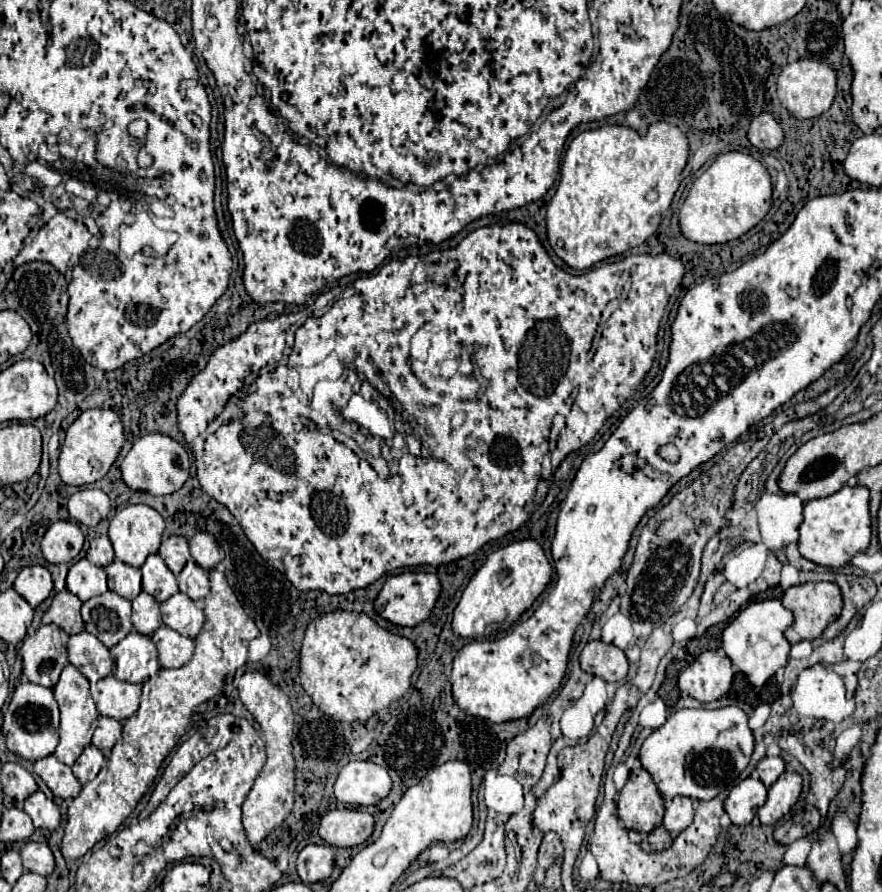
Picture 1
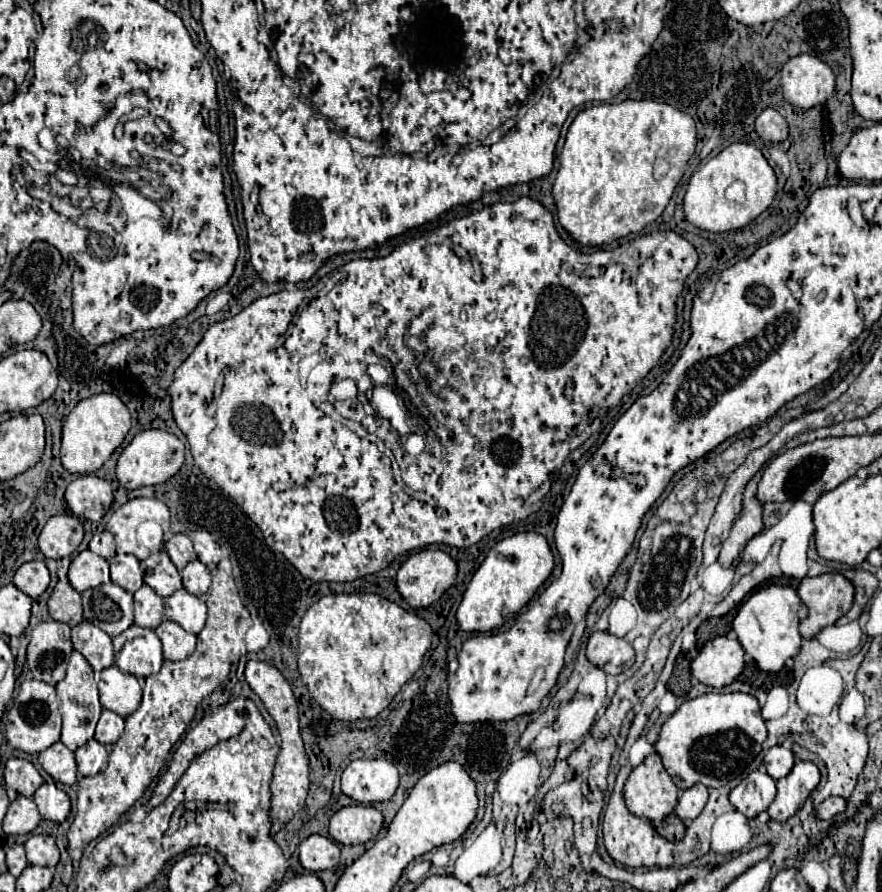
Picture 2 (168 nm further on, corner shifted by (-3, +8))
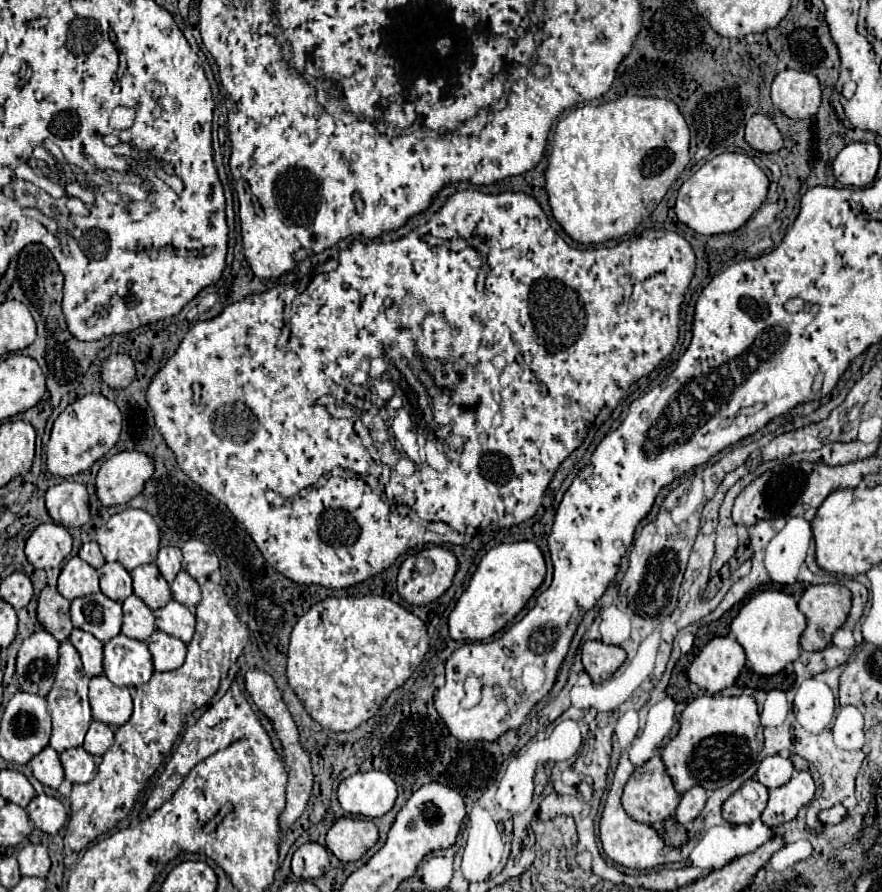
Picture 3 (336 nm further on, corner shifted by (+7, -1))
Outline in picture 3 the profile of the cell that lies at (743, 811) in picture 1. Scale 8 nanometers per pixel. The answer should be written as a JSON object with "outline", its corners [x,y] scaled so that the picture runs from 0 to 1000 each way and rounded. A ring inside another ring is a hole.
{"outline":[[[848,873],[830,893],[821,898],[819,916],[832,925],[853,923],[864,914],[868,898],[871,898],[871,885],[862,876]]]}

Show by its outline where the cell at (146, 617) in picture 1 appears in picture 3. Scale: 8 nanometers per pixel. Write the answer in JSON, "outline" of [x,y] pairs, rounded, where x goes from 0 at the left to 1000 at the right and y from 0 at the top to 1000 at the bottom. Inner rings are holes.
{"outline":[[[147,667],[141,674],[141,698],[138,698],[138,710],[147,716],[156,716],[156,719],[166,719],[175,707],[177,707],[177,698],[175,698],[175,687],[170,680],[163,678],[163,674],[154,667]]]}

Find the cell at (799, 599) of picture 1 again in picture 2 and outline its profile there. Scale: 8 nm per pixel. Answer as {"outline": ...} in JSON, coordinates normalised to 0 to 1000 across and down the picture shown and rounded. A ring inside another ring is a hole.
{"outline":[[[950,641],[930,643],[907,650],[905,668],[916,682],[916,691],[907,697],[907,713],[923,715],[932,704],[948,700],[968,673],[968,657]]]}

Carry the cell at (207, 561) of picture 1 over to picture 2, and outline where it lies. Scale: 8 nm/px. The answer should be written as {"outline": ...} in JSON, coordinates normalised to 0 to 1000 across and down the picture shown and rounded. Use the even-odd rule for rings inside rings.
{"outline":[[[224,594],[224,596],[218,601],[218,608],[220,608],[222,623],[224,623],[227,630],[231,630],[234,635],[247,632],[247,630],[252,628],[252,614],[243,608],[243,603],[240,603],[238,596]]]}

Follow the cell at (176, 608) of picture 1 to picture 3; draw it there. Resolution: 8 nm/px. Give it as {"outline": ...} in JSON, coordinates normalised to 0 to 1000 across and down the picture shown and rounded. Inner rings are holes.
{"outline":[[[190,674],[190,678],[186,678],[184,683],[175,685],[177,689],[177,703],[195,714],[206,716],[209,721],[213,721],[220,712],[220,703],[222,703],[222,692],[213,685],[213,680],[204,678],[202,674]]]}

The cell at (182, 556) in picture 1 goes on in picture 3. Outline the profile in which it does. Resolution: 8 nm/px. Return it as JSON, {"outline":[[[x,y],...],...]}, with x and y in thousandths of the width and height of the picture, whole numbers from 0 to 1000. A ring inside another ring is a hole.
{"outline":[[[184,613],[179,618],[179,627],[177,627],[177,633],[184,642],[184,647],[195,654],[197,647],[202,645],[202,640],[206,638],[206,620],[202,613]]]}

